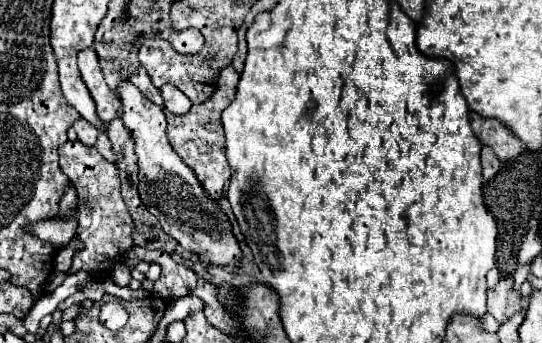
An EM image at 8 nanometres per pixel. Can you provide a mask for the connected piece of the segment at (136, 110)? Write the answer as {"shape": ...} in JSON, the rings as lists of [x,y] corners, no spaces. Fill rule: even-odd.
{"shape":[[[129,81],[119,85],[119,95],[123,103],[125,127],[135,139],[141,201],[159,219],[163,231],[171,235],[185,251],[195,253],[203,265],[225,265],[231,271],[237,271],[241,267],[241,247],[233,235],[233,227],[221,205],[205,193],[197,175],[169,145],[163,109],[145,99],[145,95]]]}

